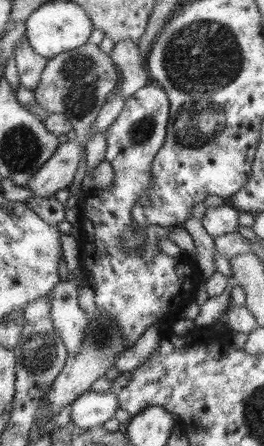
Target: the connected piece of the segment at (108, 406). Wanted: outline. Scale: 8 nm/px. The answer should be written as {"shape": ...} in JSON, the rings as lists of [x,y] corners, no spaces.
{"shape":[[[90,391],[78,396],[71,403],[70,420],[80,429],[103,427],[108,419],[116,415],[120,409],[118,396],[112,391]]]}

